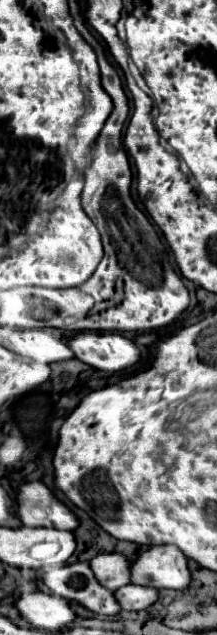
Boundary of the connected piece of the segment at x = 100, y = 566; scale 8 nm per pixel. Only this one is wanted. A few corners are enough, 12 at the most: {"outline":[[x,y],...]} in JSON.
{"outline":[[121,552],[97,554],[91,568],[109,590],[131,582],[131,560]]}

